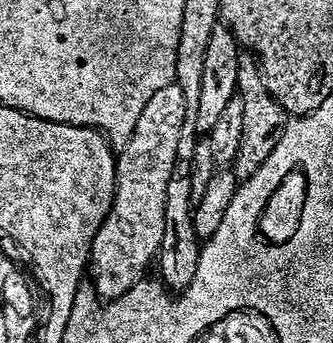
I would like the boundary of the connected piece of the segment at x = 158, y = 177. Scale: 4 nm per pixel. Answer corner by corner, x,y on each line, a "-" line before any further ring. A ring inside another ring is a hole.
174,84
167,88
159,88
159,92
155,92
155,96
151,96
151,100
147,100
147,104
143,104
143,112
139,112
139,124
135,124
135,132
131,132
131,136
127,140
127,144
120,147
117,159
117,187
113,193
113,206
107,212
107,216
103,220
103,224
99,228
99,232
93,237
93,249
91,251
91,278
93,274
93,282
97,285
97,290
102,294
102,299
112,300
119,297
123,292
127,292
135,283
142,281
146,277
145,269
149,265
154,265
155,259
158,257
160,242
163,240
164,226
166,224
167,210
165,205
169,202
169,181
173,178
173,165
177,162
177,149
181,146
181,133
185,130
185,122
187,126
187,110
185,114
185,94
179,88
180,85

